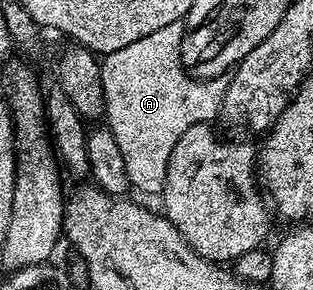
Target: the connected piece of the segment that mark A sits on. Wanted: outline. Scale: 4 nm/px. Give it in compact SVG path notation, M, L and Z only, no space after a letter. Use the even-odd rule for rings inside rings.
M180 21L167 23L167 27L159 27L159 31L151 31L151 35L143 35L143 39L135 39L135 43L127 43L127 47L119 47L119 51L104 54L101 66L101 82L105 96L104 118L107 127L113 132L115 143L119 143L119 151L123 151L123 163L127 163L129 184L141 193L160 194L165 188L167 179L167 163L171 159L171 151L175 151L175 143L187 132L187 127L195 127L202 123L212 122L221 112L221 104L225 101L224 76L202 79L194 77L185 64L181 62L181 44L185 38L185 26Z

